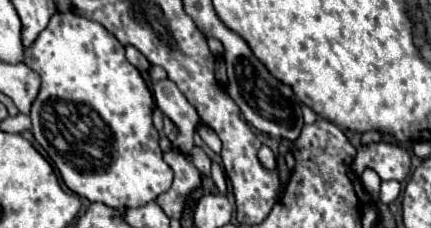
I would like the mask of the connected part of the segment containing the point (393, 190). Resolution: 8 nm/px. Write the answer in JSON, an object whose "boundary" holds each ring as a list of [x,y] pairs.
{"boundary":[[[388,180],[388,182],[382,182],[380,186],[380,202],[384,204],[392,204],[400,194],[400,182],[396,180]]]}

